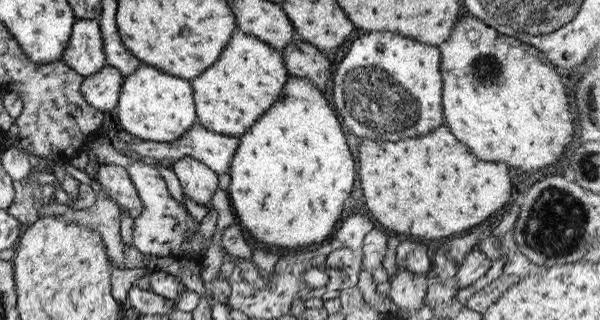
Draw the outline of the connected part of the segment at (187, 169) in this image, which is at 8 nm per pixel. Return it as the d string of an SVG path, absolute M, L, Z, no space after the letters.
M187 156L172 161L170 168L180 183L185 199L192 199L200 205L209 202L217 189L217 174L212 169Z

